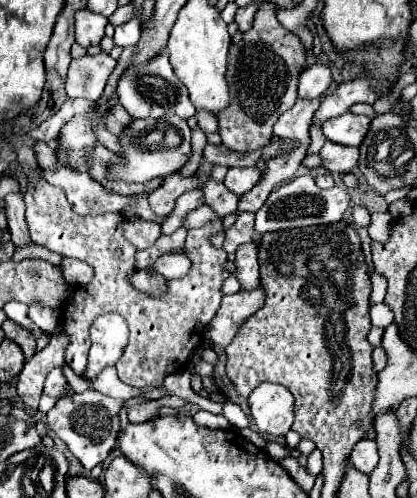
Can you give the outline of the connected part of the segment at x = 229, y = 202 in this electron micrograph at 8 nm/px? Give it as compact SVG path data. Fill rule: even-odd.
M212 176L204 182L202 192L204 192L204 204L206 204L206 206L222 208L222 214L232 214L232 210L236 210L236 204L238 204L238 200L240 200L236 194L232 194L232 192L224 186L224 182L214 180Z

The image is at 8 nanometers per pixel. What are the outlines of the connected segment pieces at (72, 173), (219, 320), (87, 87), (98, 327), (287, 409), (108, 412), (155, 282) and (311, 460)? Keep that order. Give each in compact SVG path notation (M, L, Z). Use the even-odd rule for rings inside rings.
M38 142L36 144L36 156L42 164L42 170L44 170L44 178L54 184L54 186L60 186L66 196L68 196L68 202L72 206L74 212L78 214L106 214L106 212L120 212L124 210L128 204L134 204L136 200L136 216L140 218L146 218L146 220L154 220L154 222L162 222L162 218L156 218L152 212L150 212L150 206L148 206L148 200L144 198L132 198L132 196L120 196L120 194L114 194L114 192L106 192L96 180L90 178L90 174L78 174L76 170L66 170L66 166L62 166L62 170L58 170L58 166L54 166L54 150L46 144L46 142Z
M262 286L258 290L240 290L232 296L224 296L218 314L208 326L210 340L226 348L234 338L236 330L240 328L240 324L246 318L250 318L250 314L254 314L258 308L264 306L264 298L266 292L262 290Z
M104 52L96 56L86 54L78 60L72 60L68 68L68 78L66 78L66 94L70 98L98 100L114 66L116 66L116 60Z
M102 314L92 324L92 348L84 380L92 382L107 366L115 366L128 344L128 326L120 314Z
M260 384L248 398L252 420L262 434L286 436L294 420L294 396L278 384Z
M86 390L82 394L72 394L66 398L60 398L52 410L46 414L46 424L48 428L68 444L70 452L82 462L86 470L92 470L96 464L104 462L108 452L116 444L116 436L120 430L120 420L118 412L122 408L122 400L108 398L100 392Z
M152 268L132 272L130 278L128 278L128 282L136 290L140 290L140 292L144 292L148 296L154 296L154 298L160 298L160 296L166 294L166 280L164 280L164 276L160 276Z
M314 450L314 452L308 456L306 470L308 470L312 476L318 476L318 474L322 472L322 452L320 452L320 450Z

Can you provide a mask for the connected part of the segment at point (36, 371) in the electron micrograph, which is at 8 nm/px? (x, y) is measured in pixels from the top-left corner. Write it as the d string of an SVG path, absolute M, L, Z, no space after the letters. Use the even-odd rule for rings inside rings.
M58 330L56 334L52 334L52 338L44 350L36 352L30 360L24 362L24 368L18 374L16 394L18 394L20 402L24 402L26 408L34 408L32 402L40 400L42 386L44 386L48 372L54 370L56 366L64 366L66 346L68 346L68 338L66 338L66 334L62 334L62 330Z

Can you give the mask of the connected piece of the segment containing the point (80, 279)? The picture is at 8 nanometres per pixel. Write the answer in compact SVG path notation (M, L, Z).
M64 258L62 260L62 274L70 280L72 286L84 286L94 278L94 268L82 260Z

